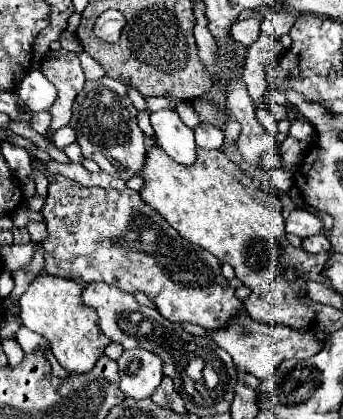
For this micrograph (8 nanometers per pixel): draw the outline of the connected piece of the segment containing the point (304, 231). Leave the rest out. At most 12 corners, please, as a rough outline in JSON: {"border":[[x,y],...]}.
{"border":[[302,208],[286,218],[286,232],[300,238],[322,232],[322,220]]}

